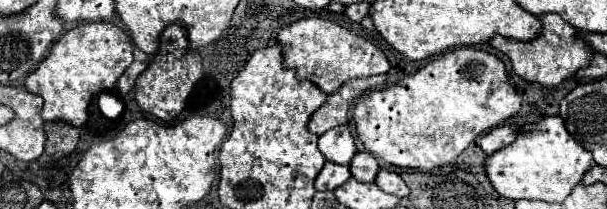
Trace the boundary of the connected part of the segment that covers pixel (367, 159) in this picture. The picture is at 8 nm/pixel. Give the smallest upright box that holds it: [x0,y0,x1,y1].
[351,151,379,183]

